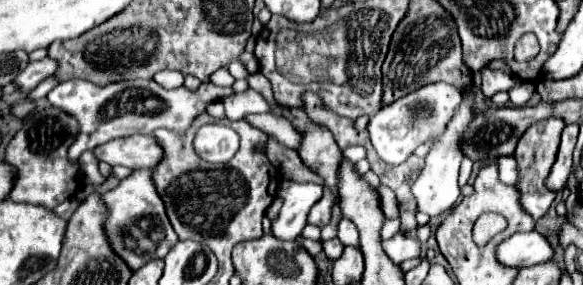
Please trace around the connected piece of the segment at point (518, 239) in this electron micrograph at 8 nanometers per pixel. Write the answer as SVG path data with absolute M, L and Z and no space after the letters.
M536 230L510 236L498 246L498 260L512 268L526 268L554 258L554 248Z

